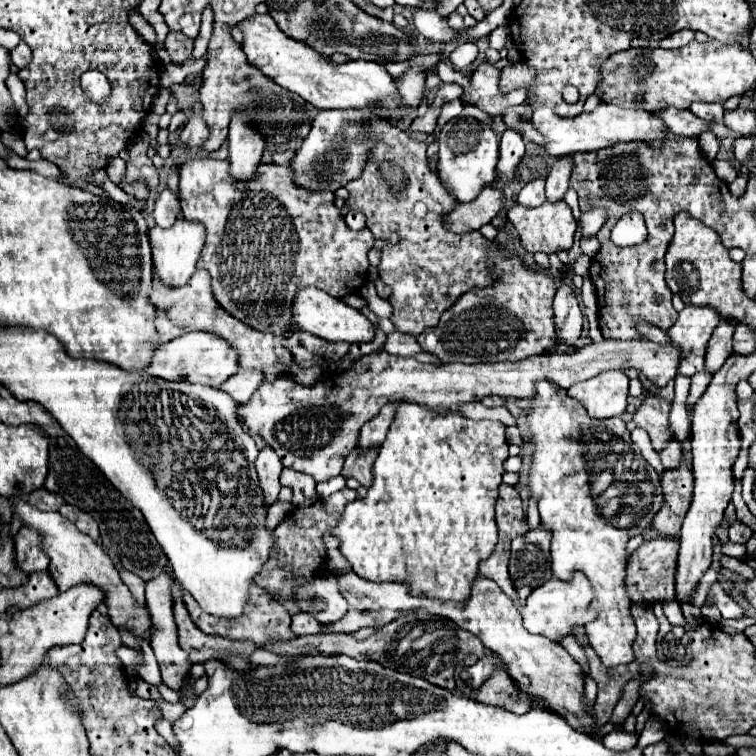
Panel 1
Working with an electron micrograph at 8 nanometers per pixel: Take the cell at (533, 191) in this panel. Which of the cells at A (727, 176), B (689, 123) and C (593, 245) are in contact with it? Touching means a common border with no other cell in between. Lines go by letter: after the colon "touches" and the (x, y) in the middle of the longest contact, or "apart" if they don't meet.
A: apart
B: apart
C: apart

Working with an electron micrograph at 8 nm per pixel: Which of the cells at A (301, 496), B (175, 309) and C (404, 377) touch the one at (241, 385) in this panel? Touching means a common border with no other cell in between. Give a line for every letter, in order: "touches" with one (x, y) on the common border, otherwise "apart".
A: apart
B: touches (255, 368)
C: touches (252, 394)

